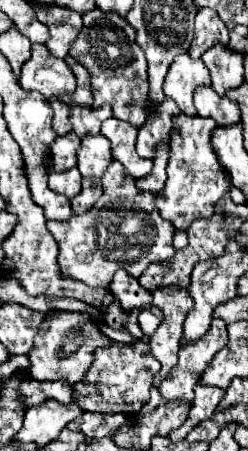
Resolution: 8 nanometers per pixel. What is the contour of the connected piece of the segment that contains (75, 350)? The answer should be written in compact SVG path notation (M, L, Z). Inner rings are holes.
M110 293L106 295L106 301L94 311L96 315L88 311L54 311L46 321L42 321L36 337L34 337L34 349L28 353L32 365L28 369L30 377L36 381L56 381L56 379L66 379L70 383L78 383L84 379L86 369L90 369L90 361L94 361L94 349L100 349L102 345L112 345L114 341L106 337L100 329L98 321L106 319L108 307L114 303L114 297Z

